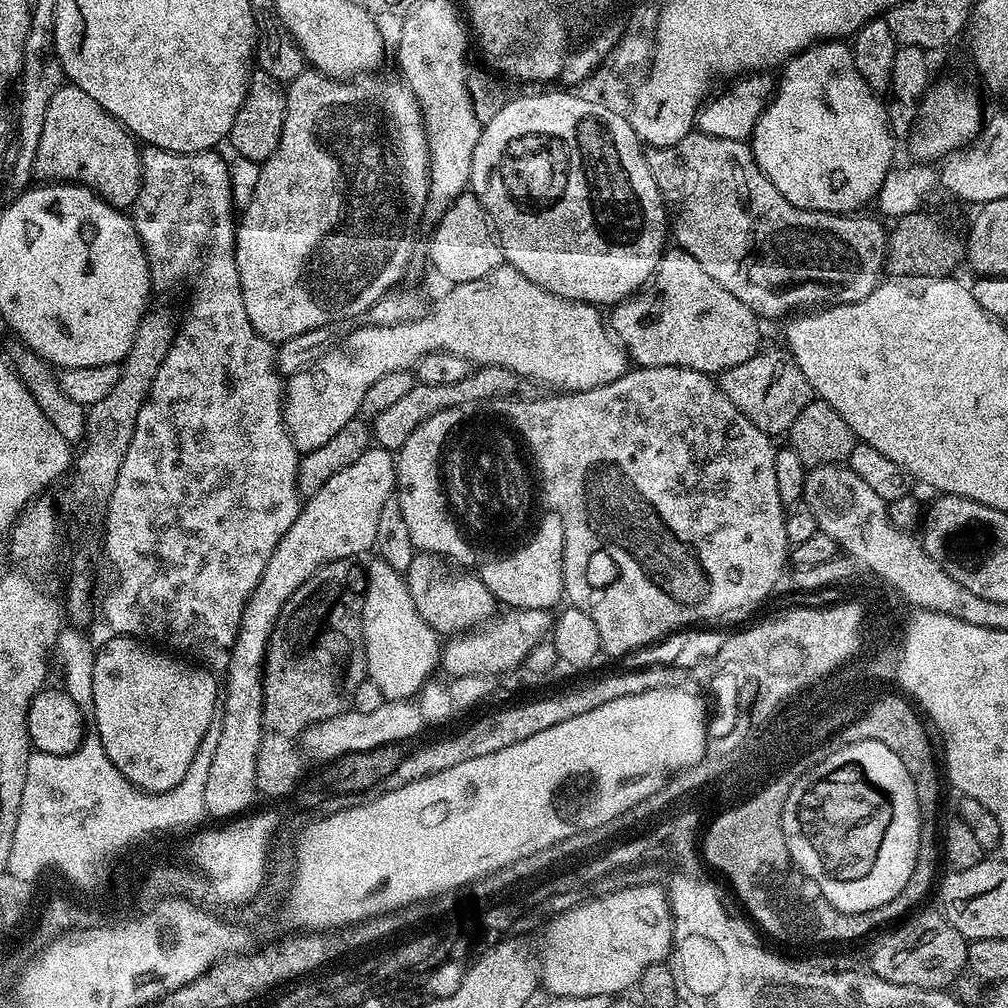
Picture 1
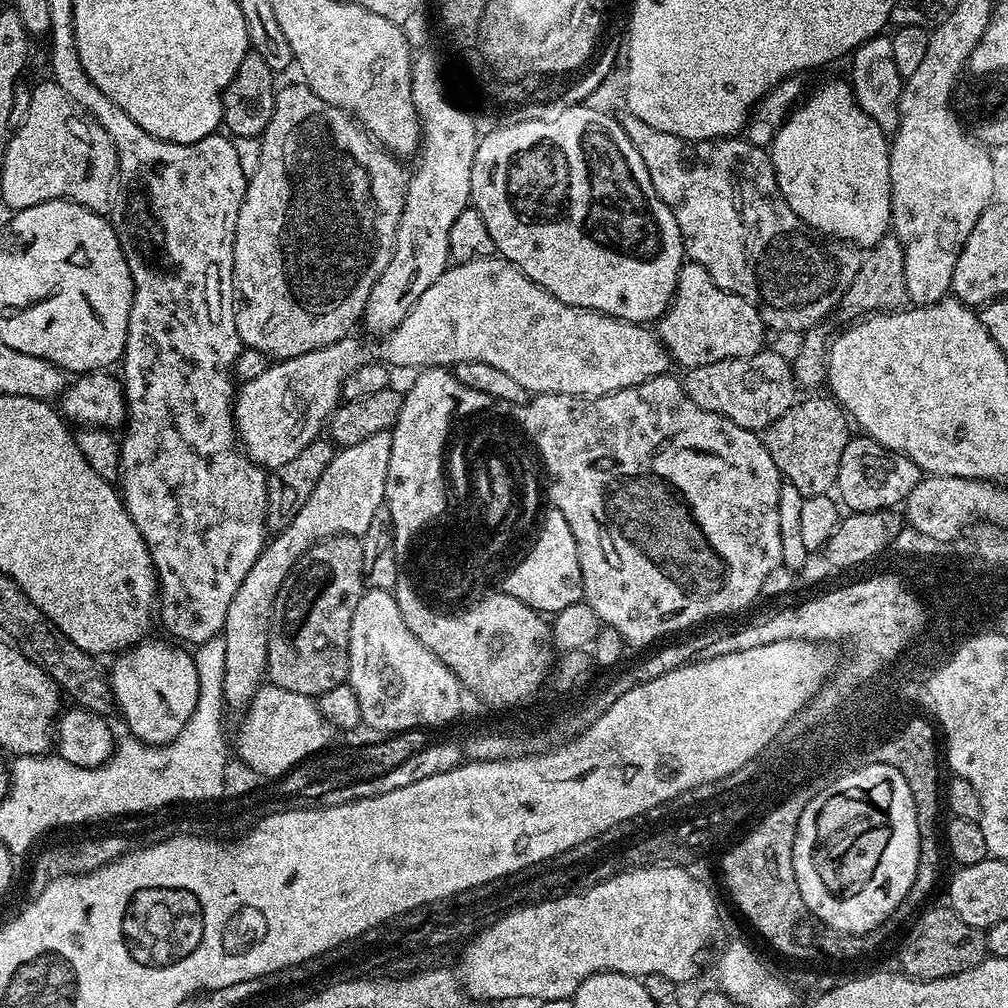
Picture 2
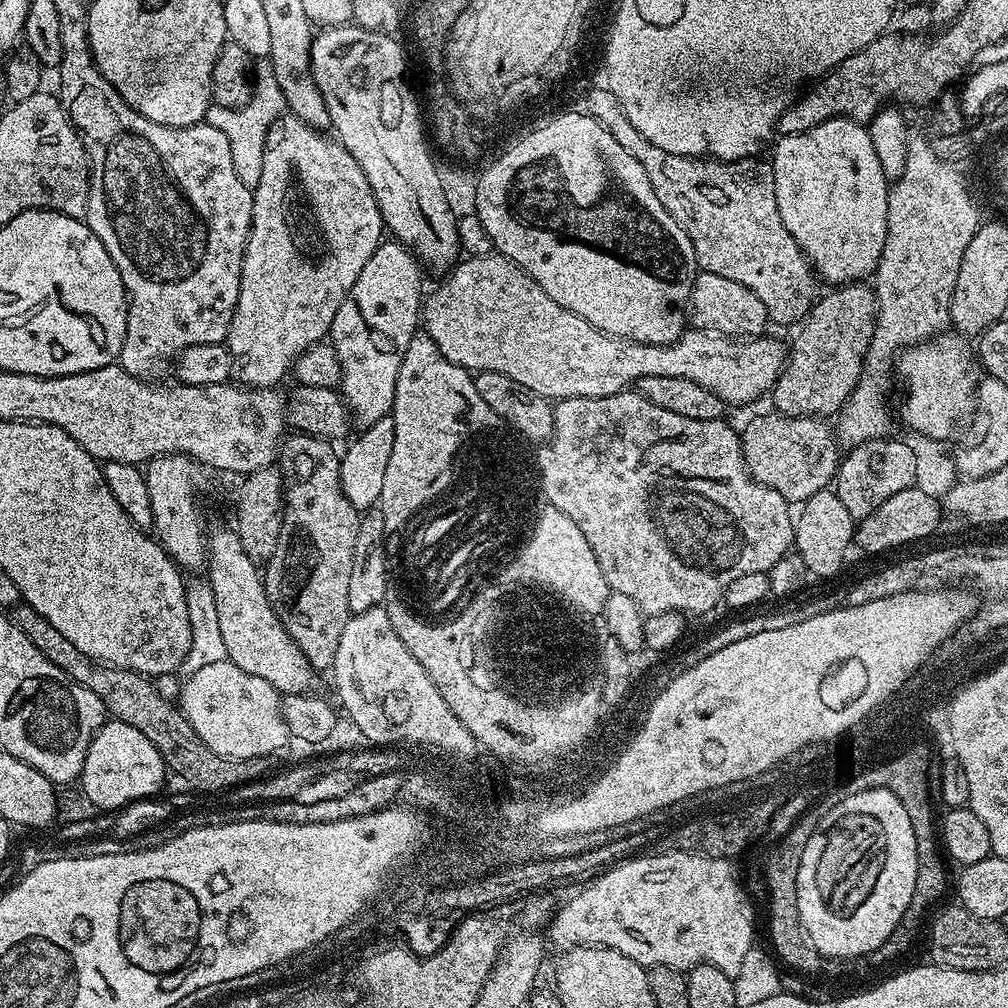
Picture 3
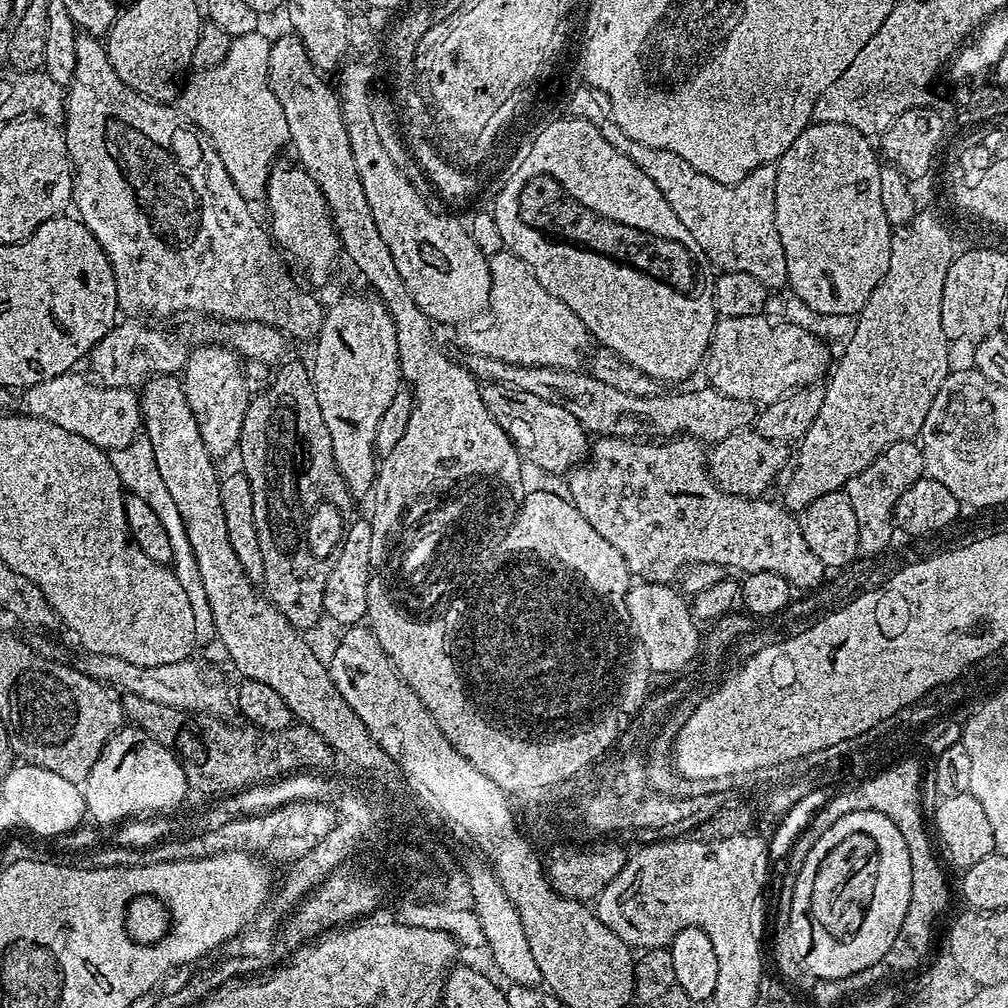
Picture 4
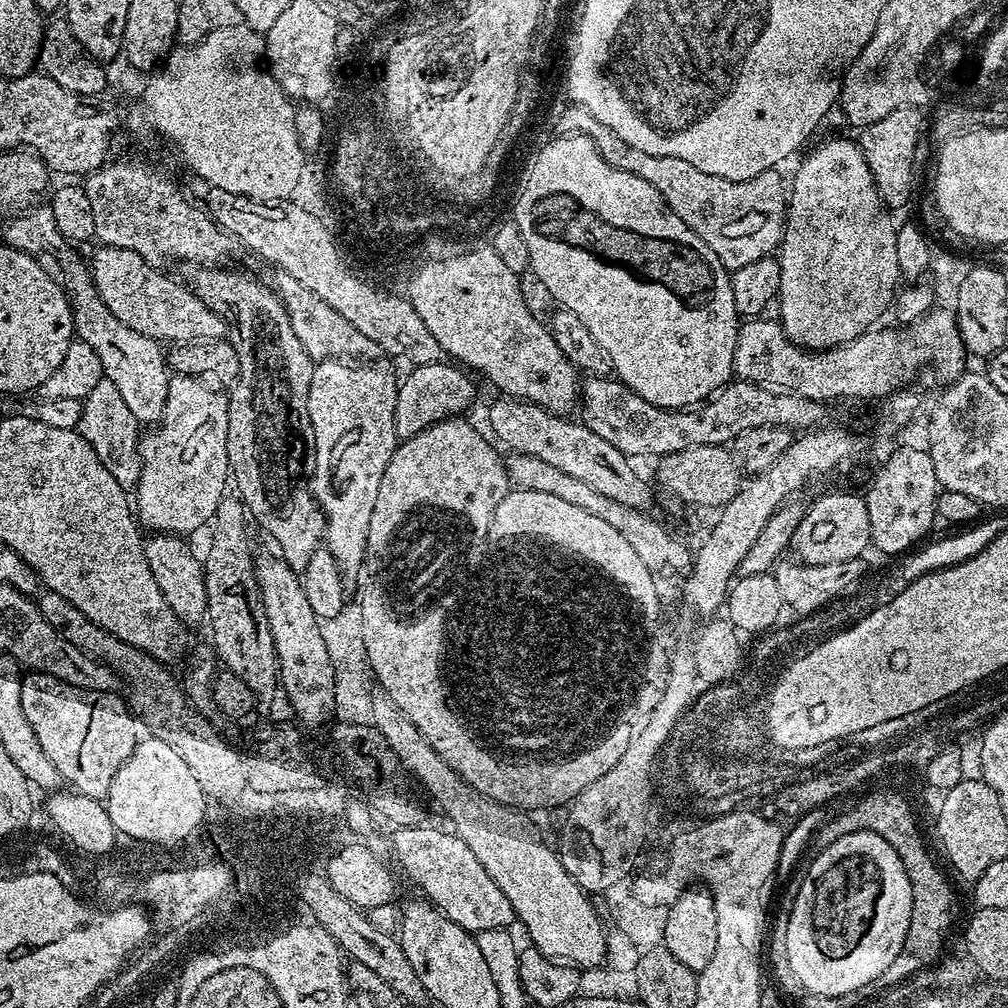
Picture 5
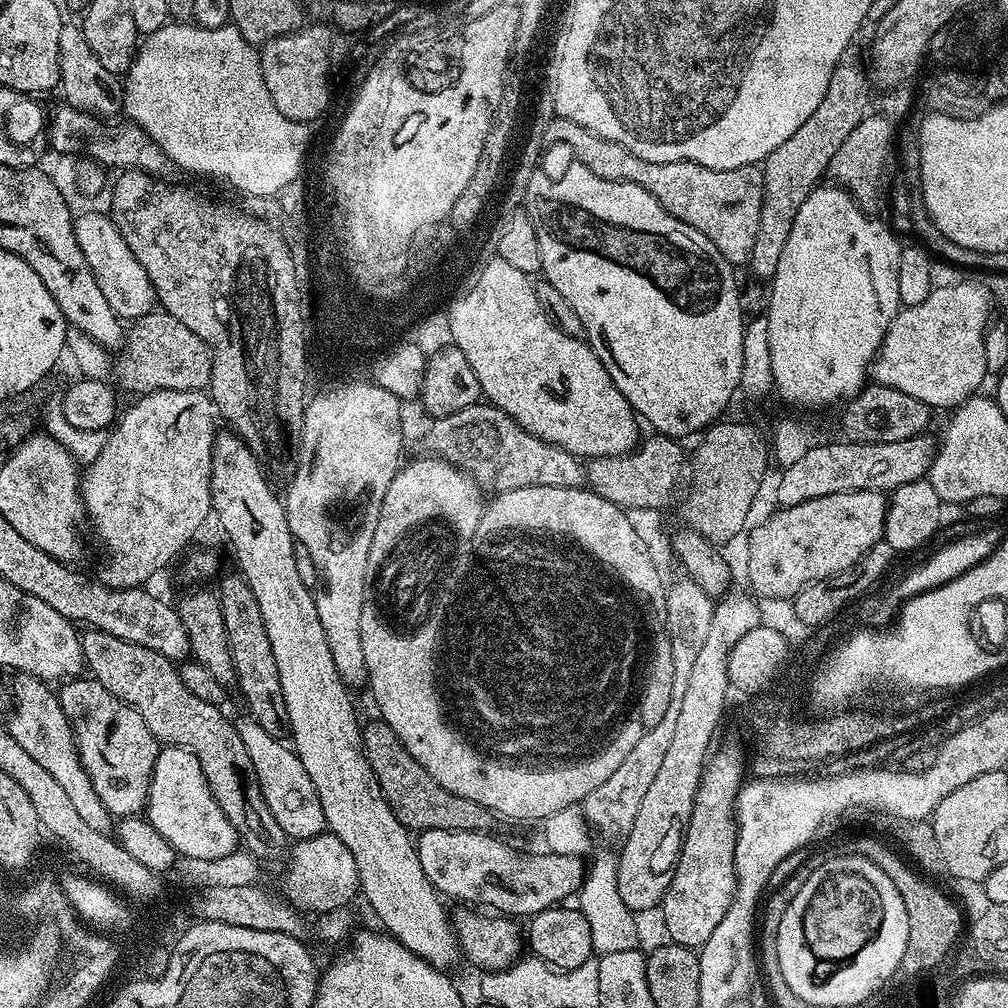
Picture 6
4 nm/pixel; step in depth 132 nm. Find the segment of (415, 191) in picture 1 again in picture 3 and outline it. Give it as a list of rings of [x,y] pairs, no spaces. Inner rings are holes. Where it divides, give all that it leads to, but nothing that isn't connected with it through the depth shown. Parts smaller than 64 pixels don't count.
[[[285,114],[278,117],[266,134],[262,154],[262,178],[252,193],[252,228],[248,232],[248,245],[240,271],[240,293],[236,309],[228,327],[226,347],[232,353],[235,367],[240,372],[239,383],[254,388],[276,388],[279,380],[289,375],[290,369],[308,348],[321,343],[331,333],[334,316],[346,294],[358,282],[362,268],[382,243],[386,229],[378,210],[378,202],[362,174],[362,166],[335,138],[327,140],[323,131],[310,127],[297,116]],[[292,164],[300,176],[300,188],[308,192],[308,200],[316,204],[320,228],[328,232],[328,252],[320,260],[320,268],[284,268],[284,204],[292,200]]]

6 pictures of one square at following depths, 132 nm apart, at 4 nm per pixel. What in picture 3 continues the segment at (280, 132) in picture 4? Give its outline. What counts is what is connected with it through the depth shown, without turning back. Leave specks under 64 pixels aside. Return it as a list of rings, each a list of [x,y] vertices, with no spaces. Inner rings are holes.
[[[260,62],[254,68],[252,97],[241,108],[222,108],[213,106],[208,109],[206,122],[222,134],[230,142],[230,158],[234,158],[234,170],[242,182],[242,186],[255,190],[262,178],[262,154],[266,146],[266,134],[278,117],[285,115],[286,105],[282,86],[278,86],[278,78],[274,78],[271,63]]]

